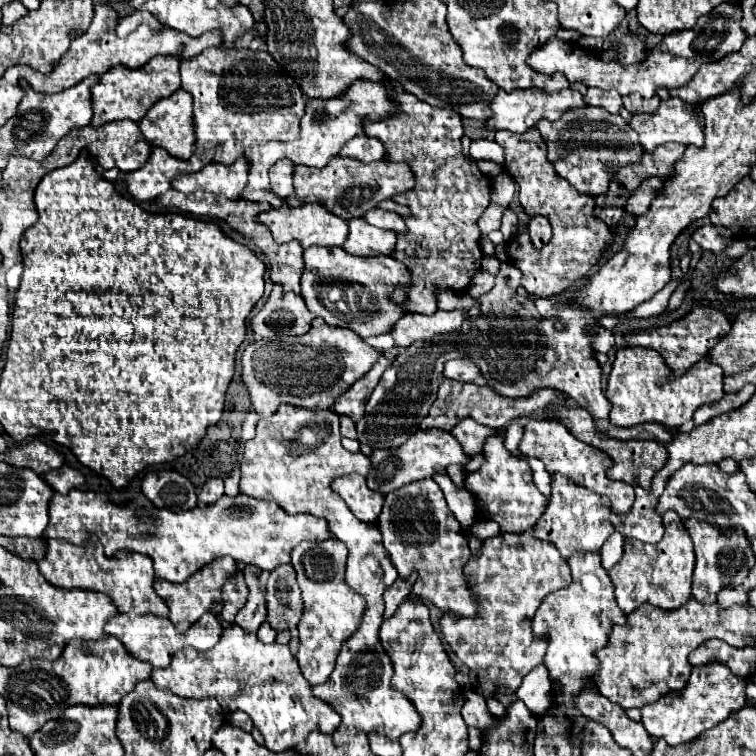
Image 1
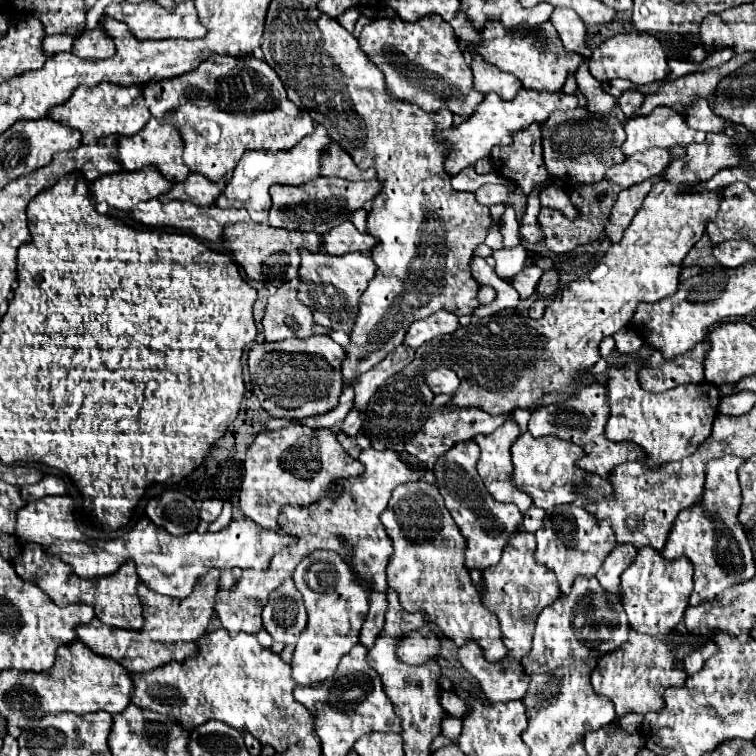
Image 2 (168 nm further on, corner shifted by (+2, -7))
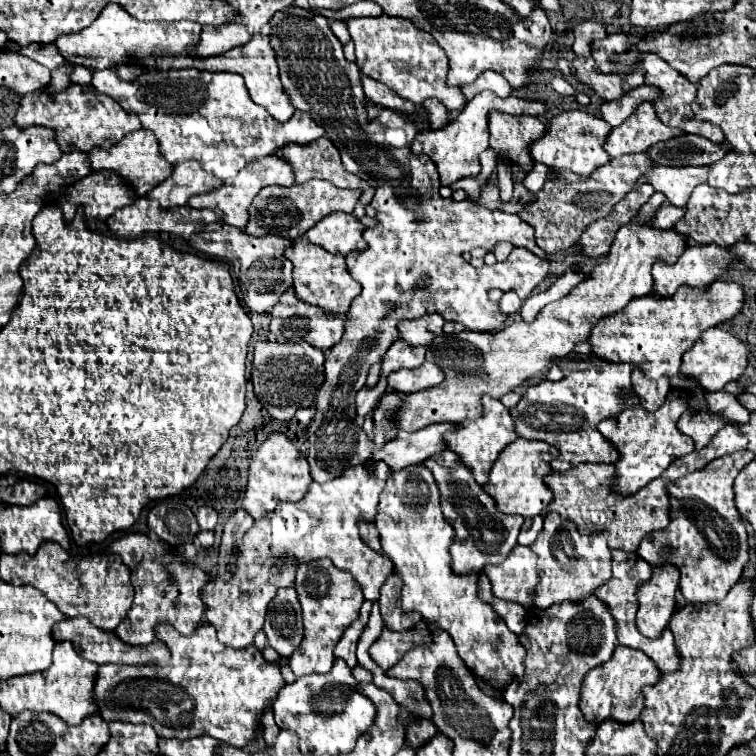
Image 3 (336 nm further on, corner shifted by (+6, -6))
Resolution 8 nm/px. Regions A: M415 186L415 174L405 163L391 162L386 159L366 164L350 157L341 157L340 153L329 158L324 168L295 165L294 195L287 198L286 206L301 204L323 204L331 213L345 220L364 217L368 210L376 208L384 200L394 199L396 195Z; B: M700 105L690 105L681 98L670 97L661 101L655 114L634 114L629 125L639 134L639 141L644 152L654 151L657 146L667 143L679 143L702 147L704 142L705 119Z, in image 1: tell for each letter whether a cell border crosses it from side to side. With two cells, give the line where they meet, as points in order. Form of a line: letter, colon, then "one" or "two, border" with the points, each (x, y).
A: one
B: one

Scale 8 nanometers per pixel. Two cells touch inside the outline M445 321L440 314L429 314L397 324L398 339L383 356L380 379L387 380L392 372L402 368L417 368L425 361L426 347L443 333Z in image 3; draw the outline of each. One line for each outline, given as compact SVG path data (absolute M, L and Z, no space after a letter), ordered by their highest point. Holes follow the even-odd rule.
M429 314L397 324L398 338L412 347L427 347L436 336L443 333L445 321L440 314Z
M398 338L393 342L383 356L380 368L380 379L387 380L392 372L402 368L417 368L425 361L426 347L412 347Z

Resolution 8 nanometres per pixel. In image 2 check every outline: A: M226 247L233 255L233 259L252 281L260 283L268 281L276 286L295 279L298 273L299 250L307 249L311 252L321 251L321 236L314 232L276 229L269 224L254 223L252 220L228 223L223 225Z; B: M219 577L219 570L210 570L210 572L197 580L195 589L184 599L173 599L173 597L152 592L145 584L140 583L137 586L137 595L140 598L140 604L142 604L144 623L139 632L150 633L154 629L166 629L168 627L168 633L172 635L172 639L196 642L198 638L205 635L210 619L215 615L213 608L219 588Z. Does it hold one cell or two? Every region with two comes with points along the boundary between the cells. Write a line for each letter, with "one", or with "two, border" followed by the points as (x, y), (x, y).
A: one
B: one

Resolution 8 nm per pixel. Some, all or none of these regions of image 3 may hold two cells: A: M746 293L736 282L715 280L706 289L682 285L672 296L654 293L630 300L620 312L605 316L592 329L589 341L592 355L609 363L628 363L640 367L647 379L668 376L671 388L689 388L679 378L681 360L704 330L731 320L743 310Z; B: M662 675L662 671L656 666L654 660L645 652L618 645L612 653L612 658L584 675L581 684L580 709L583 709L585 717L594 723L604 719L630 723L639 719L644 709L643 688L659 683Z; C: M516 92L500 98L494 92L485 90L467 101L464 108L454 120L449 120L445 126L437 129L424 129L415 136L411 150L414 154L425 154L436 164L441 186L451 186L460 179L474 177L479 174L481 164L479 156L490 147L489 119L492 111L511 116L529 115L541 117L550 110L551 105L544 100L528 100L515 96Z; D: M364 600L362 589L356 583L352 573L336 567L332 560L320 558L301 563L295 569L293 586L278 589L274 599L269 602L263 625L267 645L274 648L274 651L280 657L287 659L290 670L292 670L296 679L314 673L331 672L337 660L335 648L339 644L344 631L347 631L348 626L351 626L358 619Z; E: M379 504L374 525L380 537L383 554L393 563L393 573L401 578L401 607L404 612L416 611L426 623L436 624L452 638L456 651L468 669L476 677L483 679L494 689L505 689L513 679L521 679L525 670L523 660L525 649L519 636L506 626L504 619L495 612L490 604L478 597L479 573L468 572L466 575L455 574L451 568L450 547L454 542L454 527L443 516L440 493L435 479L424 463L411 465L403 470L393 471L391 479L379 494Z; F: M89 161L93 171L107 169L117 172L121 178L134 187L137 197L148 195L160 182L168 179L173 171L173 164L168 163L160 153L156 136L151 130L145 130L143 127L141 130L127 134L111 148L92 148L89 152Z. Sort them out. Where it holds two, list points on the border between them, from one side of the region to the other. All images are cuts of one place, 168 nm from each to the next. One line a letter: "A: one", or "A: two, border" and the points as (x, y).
A: one
B: one
C: one
D: two, border (293, 586), (300, 604), (302, 638), (287, 659)
E: one
F: one

